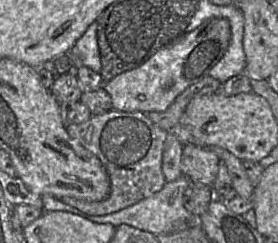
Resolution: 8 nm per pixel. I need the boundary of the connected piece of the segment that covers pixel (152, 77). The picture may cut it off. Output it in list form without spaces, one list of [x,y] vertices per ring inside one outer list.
[[[211,18],[204,21],[196,29],[159,49],[137,68],[106,81],[103,89],[110,94],[112,110],[144,113],[166,110],[187,87],[209,76],[211,69],[228,49],[230,39],[231,27],[228,19]]]

